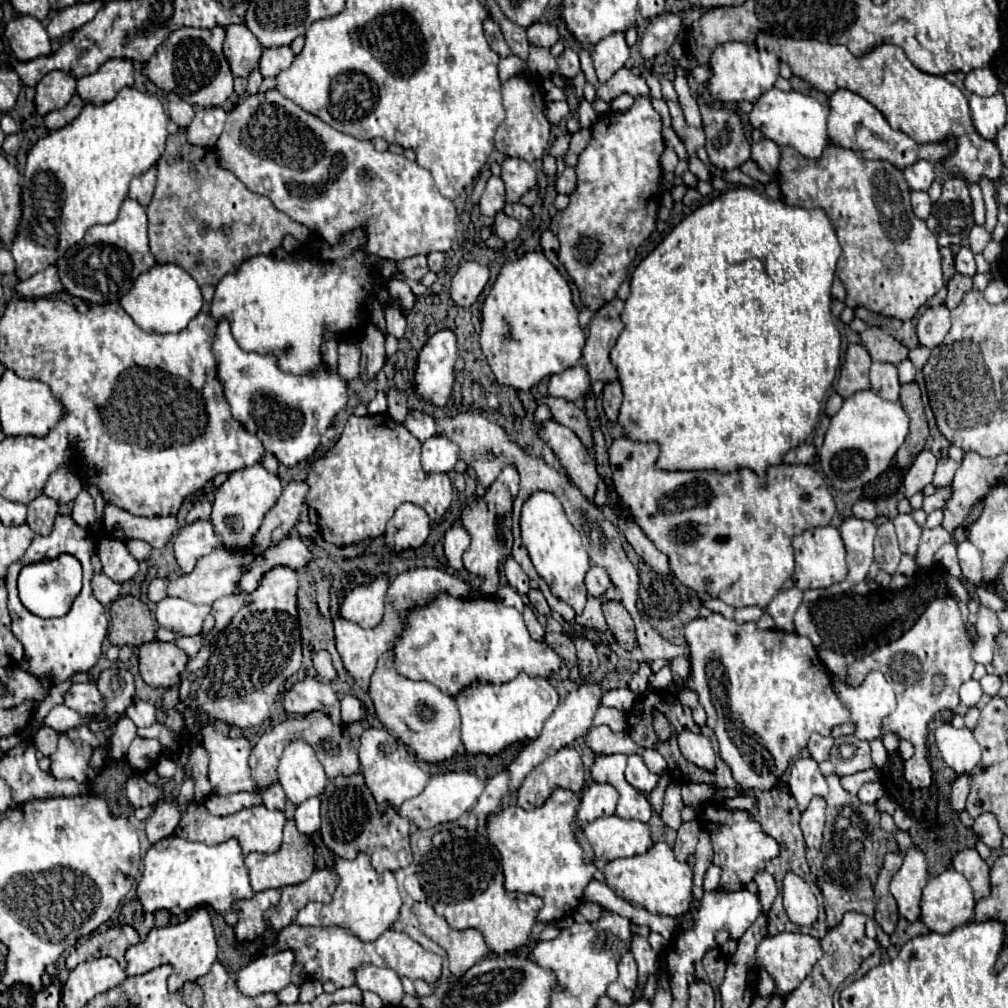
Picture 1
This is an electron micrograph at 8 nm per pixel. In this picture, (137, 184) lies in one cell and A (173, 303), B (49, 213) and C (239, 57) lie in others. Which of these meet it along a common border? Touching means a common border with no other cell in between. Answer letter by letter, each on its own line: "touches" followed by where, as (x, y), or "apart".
A: apart
B: touches (137, 176)
C: apart

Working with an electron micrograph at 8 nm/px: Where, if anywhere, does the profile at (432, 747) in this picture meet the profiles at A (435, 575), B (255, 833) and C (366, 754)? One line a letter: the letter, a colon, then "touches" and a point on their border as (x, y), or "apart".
A: touches (375, 667)
B: apart
C: touches (401, 742)

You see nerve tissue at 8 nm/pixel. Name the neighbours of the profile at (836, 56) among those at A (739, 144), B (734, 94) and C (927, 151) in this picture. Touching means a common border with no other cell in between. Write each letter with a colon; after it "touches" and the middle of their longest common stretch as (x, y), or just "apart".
A: apart
B: touches (768, 50)
C: touches (898, 129)

